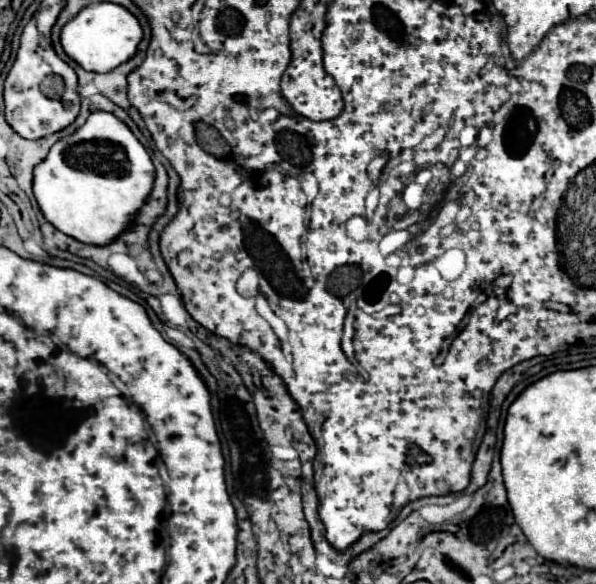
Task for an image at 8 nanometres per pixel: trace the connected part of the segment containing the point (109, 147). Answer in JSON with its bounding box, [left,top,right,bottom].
[34,112,154,246]

